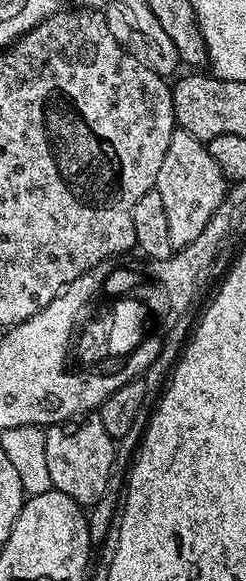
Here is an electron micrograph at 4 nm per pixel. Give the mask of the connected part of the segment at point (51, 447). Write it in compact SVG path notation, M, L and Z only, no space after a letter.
M90 415L73 423L49 426L46 429L48 475L52 475L54 488L71 497L77 505L96 504L105 494L115 448L116 442L104 431L101 416Z

